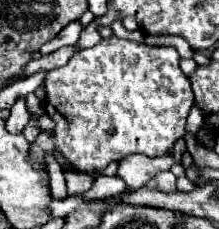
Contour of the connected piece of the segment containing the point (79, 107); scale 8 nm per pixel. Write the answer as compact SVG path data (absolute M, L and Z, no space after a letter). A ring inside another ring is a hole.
M118 36L100 40L96 46L76 52L70 62L46 74L46 114L56 122L56 132L40 132L30 152L34 160L44 162L44 152L58 148L74 168L96 178L94 168L106 168L110 162L122 160L130 154L164 156L170 154L176 140L184 136L186 116L194 104L194 94L188 76L178 66L180 54L172 46L146 46L142 42L122 40Z

